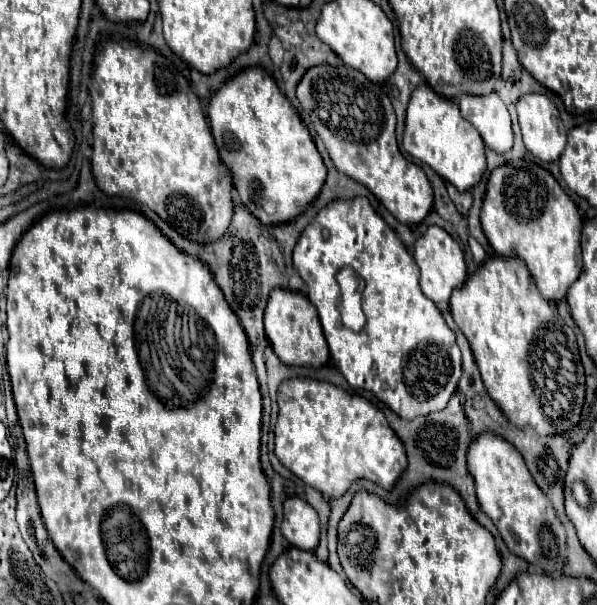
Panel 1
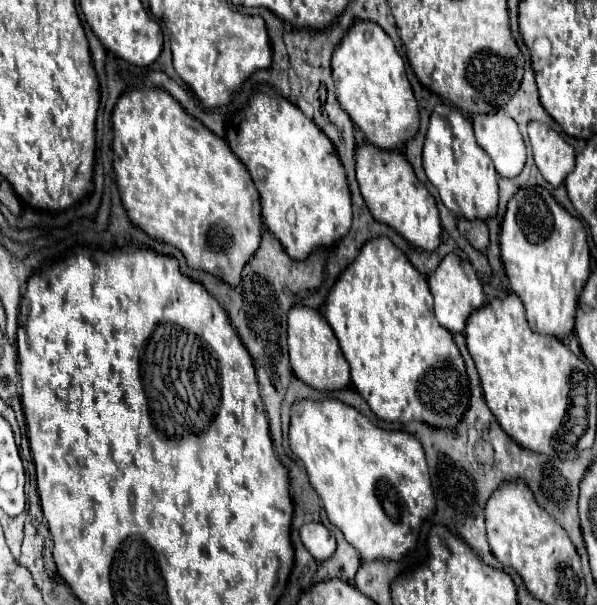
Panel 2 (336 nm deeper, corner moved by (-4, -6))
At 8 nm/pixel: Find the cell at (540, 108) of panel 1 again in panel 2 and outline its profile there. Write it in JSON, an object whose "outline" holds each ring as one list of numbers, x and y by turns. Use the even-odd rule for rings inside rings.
{"outline":[[529,124,529,142,535,156,535,164,543,178,559,188,565,176,575,168,575,150,547,124]]}

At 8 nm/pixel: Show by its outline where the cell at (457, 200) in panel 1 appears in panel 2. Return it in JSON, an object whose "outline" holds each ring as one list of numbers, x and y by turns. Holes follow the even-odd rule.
{"outline":[[459,218,459,232,471,242,471,246,479,252,487,252,489,248,489,230,485,222,469,222]]}

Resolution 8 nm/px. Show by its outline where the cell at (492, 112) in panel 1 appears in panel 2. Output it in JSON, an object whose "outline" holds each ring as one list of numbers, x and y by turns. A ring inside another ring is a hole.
{"outline":[[477,114,473,118,477,144,491,156,499,176,515,178,525,166,525,142,517,122,505,114]]}

